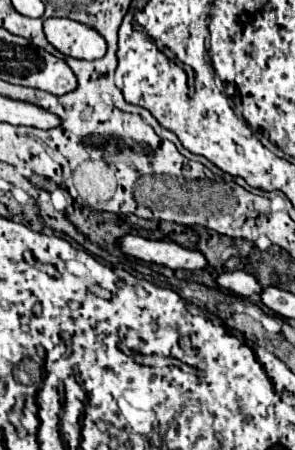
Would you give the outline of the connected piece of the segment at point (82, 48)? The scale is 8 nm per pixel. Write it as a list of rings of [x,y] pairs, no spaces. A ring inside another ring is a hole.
[[[50,17],[44,21],[46,39],[64,55],[76,59],[100,59],[106,55],[104,37],[74,19]]]

